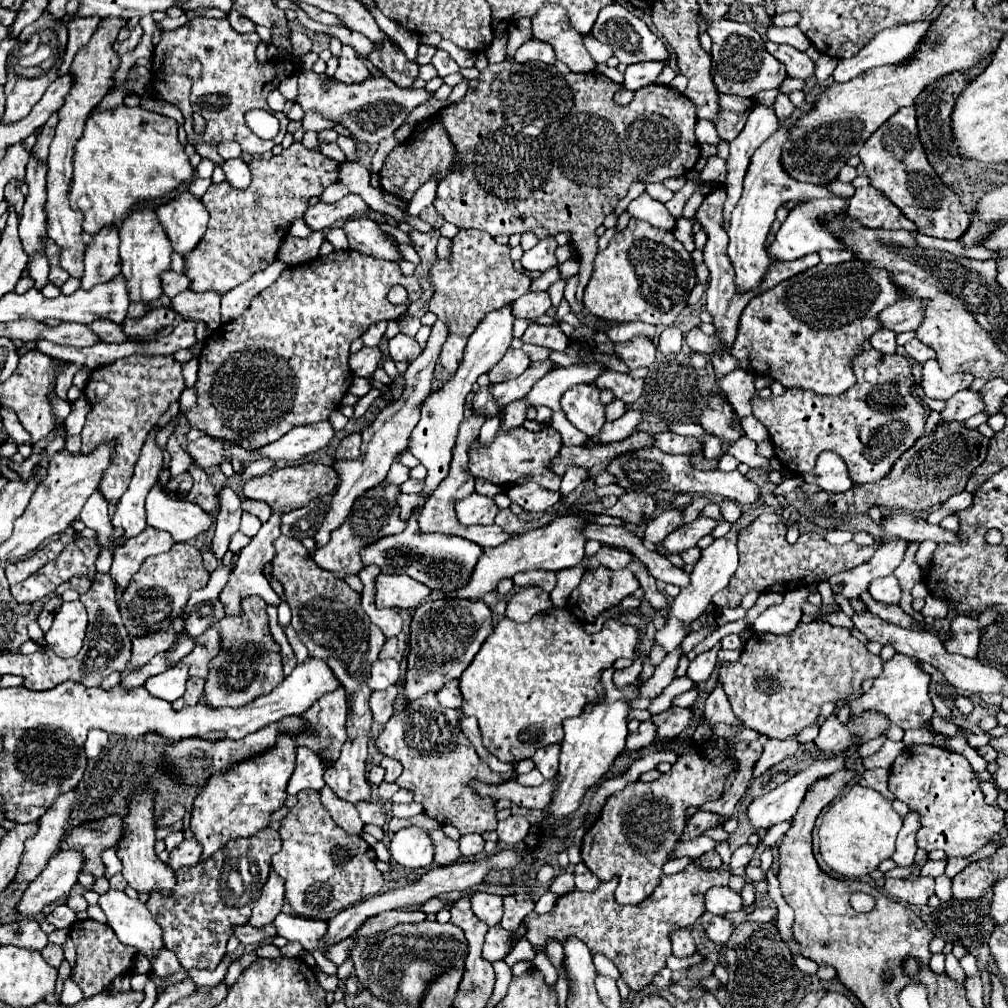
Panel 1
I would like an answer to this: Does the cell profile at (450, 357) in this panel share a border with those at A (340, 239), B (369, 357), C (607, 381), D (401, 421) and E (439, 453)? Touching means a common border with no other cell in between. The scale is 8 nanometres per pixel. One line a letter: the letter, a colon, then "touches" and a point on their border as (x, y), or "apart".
A: apart
B: apart
C: apart
D: touches (441, 347)
E: touches (461, 358)

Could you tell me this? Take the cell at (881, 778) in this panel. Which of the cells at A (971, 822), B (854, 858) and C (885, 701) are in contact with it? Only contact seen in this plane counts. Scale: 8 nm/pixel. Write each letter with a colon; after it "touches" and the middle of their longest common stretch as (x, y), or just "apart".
A: touches (887, 786)
B: touches (875, 791)
C: apart

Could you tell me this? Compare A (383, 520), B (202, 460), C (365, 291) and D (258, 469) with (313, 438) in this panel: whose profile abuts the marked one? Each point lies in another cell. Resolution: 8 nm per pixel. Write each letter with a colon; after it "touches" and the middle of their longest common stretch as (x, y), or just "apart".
A: apart
B: touches (248, 455)
C: touches (288, 432)
D: touches (260, 459)

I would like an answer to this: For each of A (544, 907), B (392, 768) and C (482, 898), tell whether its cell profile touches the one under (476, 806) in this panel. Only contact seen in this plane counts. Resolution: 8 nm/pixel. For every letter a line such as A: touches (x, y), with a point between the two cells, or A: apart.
A: apart
B: touches (397, 761)
C: apart

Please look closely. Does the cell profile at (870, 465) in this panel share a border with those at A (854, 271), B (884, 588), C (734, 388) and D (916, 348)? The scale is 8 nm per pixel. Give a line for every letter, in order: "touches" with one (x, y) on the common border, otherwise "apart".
A: touches (838, 393)
B: apart
C: touches (751, 404)
D: touches (907, 357)

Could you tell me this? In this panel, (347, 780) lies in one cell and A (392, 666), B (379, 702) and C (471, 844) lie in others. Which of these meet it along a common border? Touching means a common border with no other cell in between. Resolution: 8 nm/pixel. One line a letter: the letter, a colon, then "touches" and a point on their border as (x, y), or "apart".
A: touches (369, 674)
B: touches (369, 706)
C: apart

